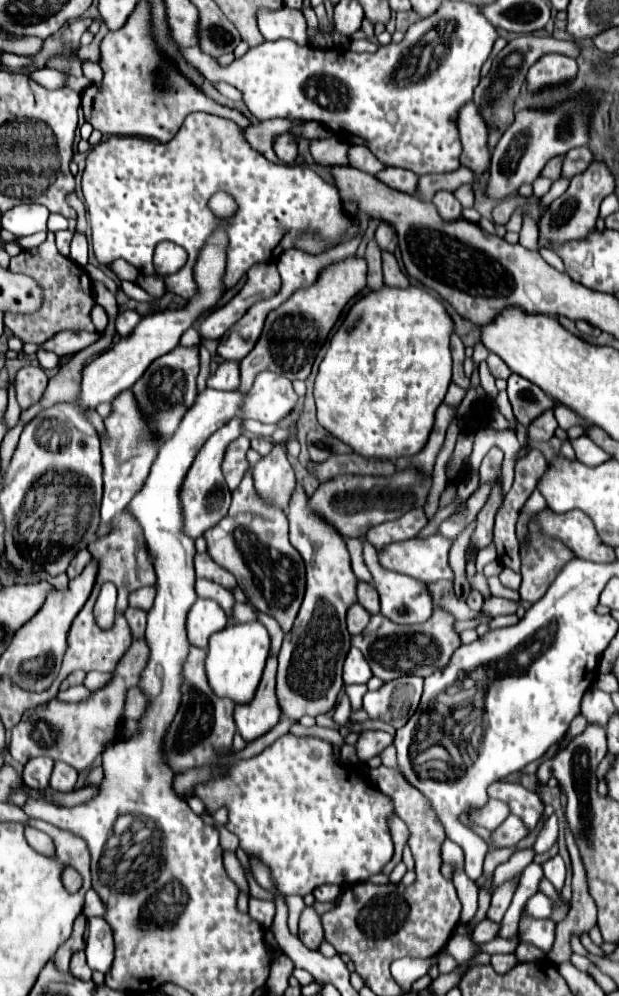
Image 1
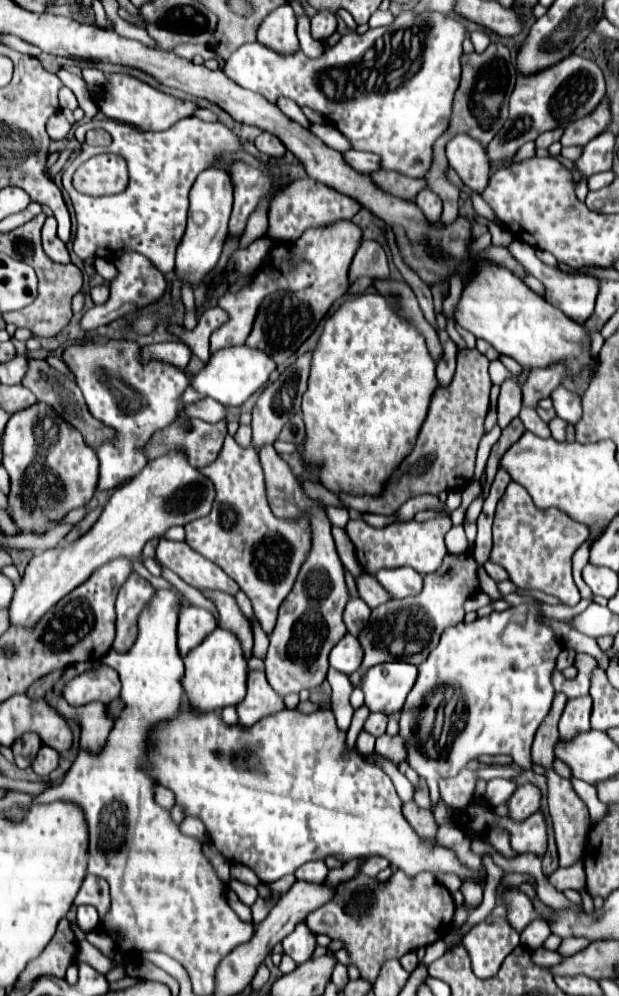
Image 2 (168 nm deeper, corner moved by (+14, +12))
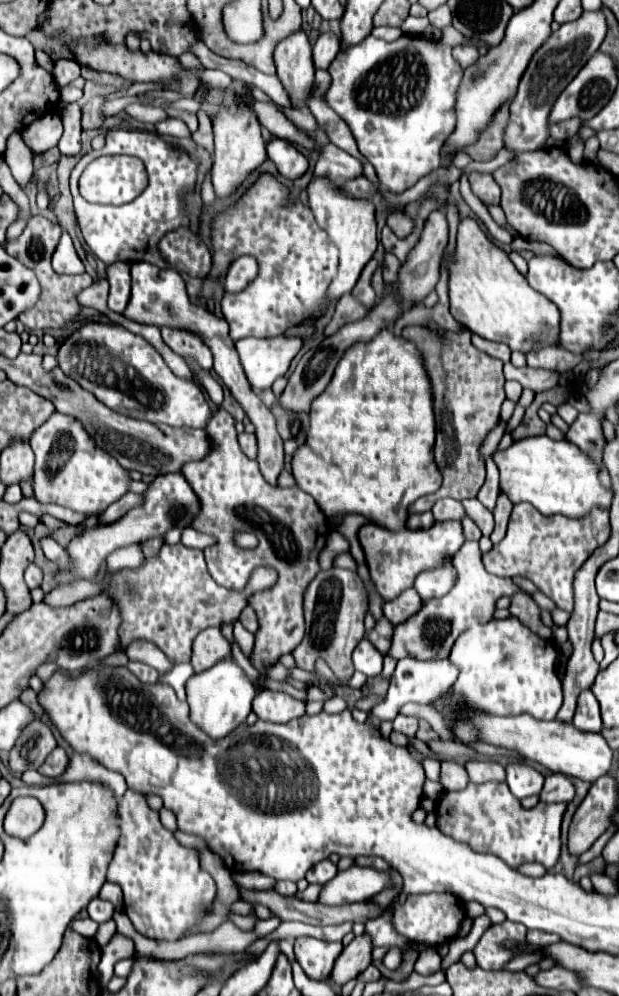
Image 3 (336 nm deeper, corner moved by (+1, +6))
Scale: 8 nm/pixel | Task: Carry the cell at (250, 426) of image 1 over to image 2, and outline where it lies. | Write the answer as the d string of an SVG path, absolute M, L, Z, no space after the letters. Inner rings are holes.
M135 340L75 342L65 348L63 362L75 376L89 412L103 424L117 430L117 438L113 442L105 442L101 444L101 448L97 448L97 456L101 462L97 490L117 488L137 476L147 464L147 458L141 452L145 440L149 440L149 436L157 430L173 424L181 410L185 410L189 418L199 418L203 422L219 422L227 416L225 406L215 402L213 398L201 398L195 404L181 408L183 392L191 386L185 372L159 360L143 362L141 346Z

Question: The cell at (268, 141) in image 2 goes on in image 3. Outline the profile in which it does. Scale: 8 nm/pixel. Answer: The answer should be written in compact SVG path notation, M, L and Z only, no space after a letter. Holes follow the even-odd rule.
M274 138L272 142L268 142L266 150L268 150L268 158L276 164L280 176L288 180L296 180L308 170L306 158L286 140Z

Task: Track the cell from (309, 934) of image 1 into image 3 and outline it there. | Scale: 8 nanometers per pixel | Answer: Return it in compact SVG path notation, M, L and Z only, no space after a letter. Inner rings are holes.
M308 936L298 938L294 944L296 960L300 962L302 970L312 980L328 980L334 960L338 958L340 952L342 952L342 944L322 942L322 940L308 938Z

